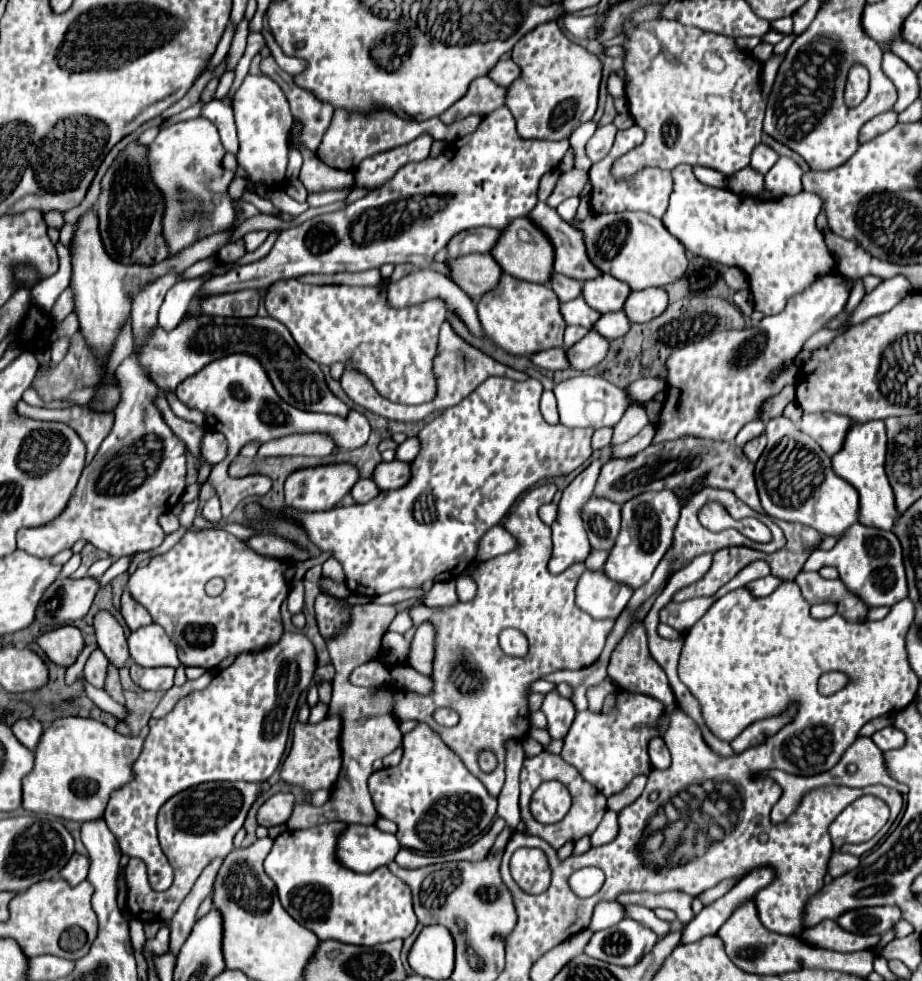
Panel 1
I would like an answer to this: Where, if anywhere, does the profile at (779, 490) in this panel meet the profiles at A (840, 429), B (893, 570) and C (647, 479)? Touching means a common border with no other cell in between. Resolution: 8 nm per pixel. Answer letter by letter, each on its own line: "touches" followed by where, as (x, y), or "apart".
A: touches (814, 441)
B: touches (846, 530)
C: touches (757, 489)

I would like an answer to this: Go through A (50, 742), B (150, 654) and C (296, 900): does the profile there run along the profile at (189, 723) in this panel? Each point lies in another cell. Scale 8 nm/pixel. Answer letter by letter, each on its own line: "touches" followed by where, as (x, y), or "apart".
A: touches (131, 770)
B: apart
C: apart

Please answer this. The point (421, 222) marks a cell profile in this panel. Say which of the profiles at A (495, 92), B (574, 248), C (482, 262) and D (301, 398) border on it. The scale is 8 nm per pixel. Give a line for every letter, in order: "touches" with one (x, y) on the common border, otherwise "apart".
A: touches (494, 109)
B: touches (532, 208)
C: touches (448, 269)
D: touches (194, 314)

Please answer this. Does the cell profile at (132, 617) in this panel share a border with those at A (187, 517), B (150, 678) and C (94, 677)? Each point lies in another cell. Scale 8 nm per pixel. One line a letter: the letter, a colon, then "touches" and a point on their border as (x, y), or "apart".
A: apart
B: apart
C: apart

